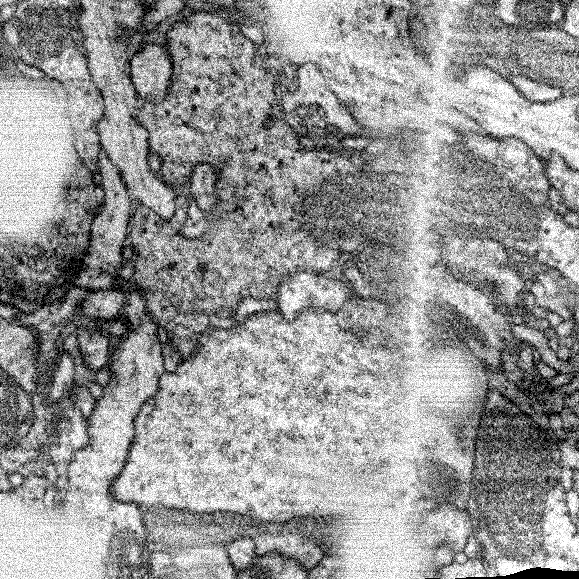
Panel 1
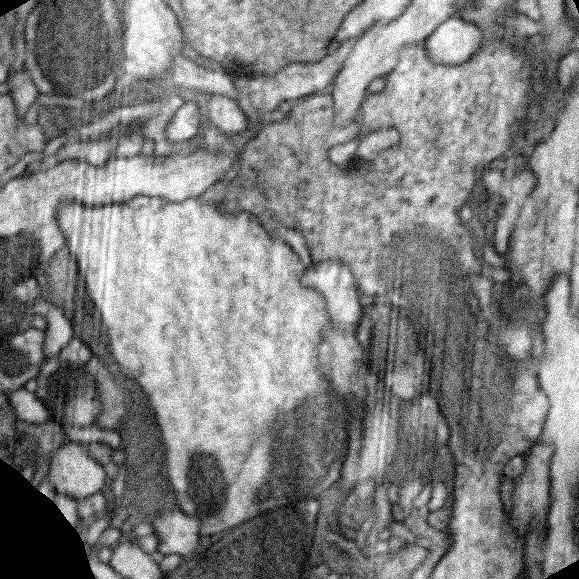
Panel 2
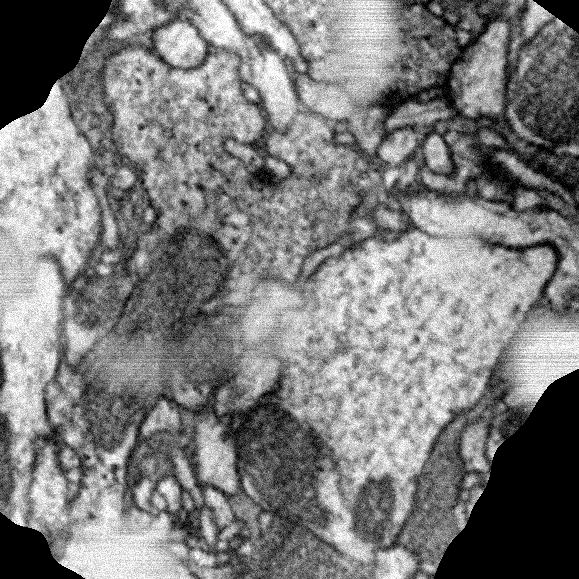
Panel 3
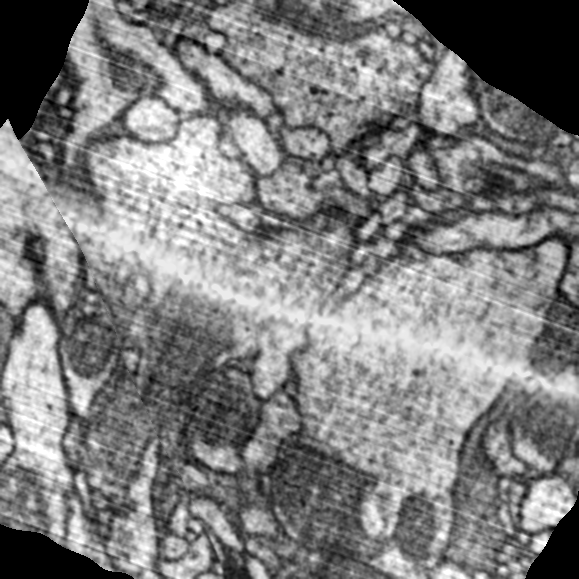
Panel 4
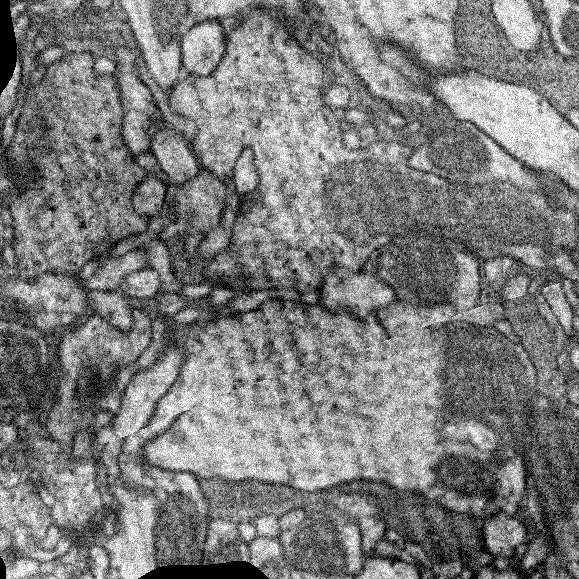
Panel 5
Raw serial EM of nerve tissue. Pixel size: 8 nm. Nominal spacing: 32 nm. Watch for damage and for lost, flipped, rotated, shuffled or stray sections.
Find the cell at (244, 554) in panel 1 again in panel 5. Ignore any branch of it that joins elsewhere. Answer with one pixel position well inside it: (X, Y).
(290, 520)

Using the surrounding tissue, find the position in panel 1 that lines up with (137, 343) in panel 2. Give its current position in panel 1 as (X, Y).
(262, 494)

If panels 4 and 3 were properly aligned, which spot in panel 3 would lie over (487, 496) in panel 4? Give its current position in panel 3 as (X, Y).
(447, 491)

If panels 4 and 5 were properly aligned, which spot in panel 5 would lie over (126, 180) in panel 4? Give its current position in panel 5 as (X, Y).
(266, 54)

